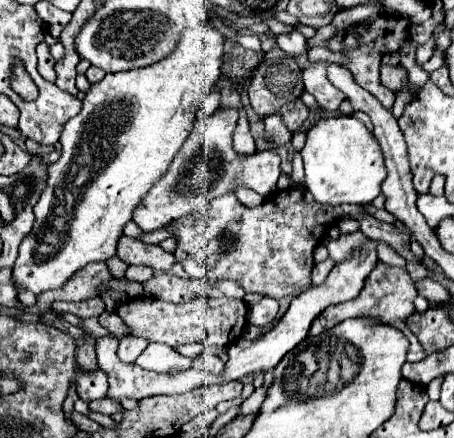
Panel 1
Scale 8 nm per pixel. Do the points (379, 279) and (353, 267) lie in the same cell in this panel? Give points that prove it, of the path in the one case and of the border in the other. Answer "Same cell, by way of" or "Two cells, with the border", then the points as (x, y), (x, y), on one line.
Two cells, with the border (309, 333), (312, 322), (326, 308), (334, 304), (353, 300), (358, 296), (366, 278), (379, 261)

